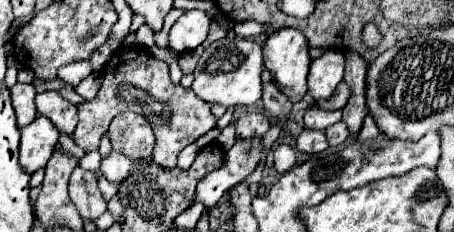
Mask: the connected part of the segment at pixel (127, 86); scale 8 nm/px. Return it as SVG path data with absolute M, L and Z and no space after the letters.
M121 46L113 52L111 60L105 64L101 72L101 88L91 102L77 104L79 124L73 132L73 140L85 152L99 150L99 142L107 132L113 116L121 112L135 112L149 120L155 132L155 146L151 152L153 162L161 168L175 168L177 154L197 142L203 134L215 128L217 118L211 114L211 106L207 102L195 98L189 88L175 86L169 78L169 64L157 60L143 46Z

